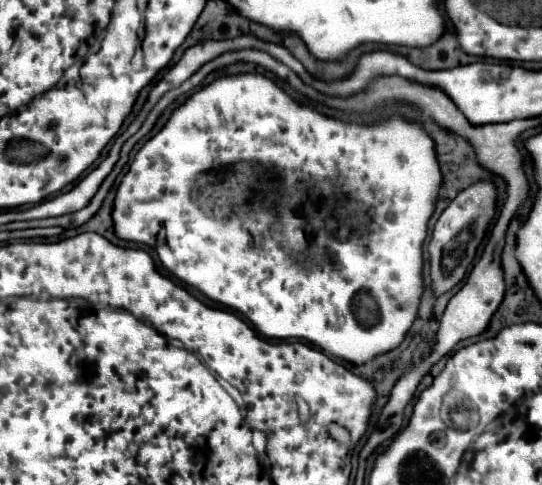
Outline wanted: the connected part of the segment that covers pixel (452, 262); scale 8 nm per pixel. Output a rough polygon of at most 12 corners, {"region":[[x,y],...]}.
{"region":[[480,179],[438,217],[428,245],[432,289],[450,291],[496,213]]}

